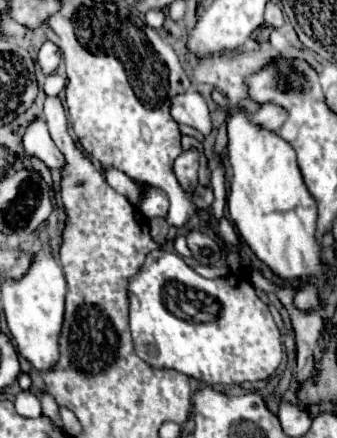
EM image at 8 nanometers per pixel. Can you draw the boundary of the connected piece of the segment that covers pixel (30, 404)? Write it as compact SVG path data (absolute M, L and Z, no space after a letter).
M22 391L16 395L16 411L24 417L38 417L42 413L42 407L32 391Z

